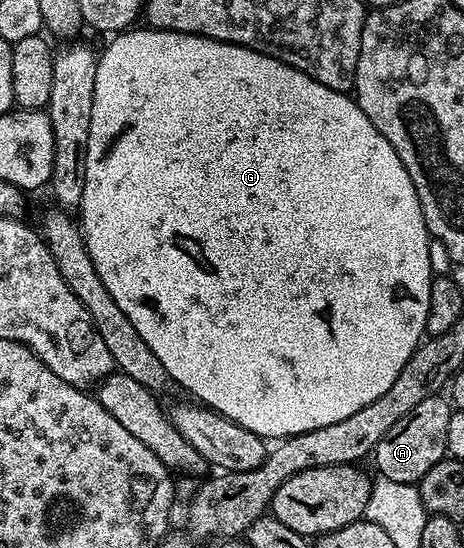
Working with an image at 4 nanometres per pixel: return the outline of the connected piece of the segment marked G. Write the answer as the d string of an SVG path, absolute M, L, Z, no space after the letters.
M130 27L130 28L128 28L128 29L126 29L126 30L124 30L124 31L122 31L122 32L120 32L120 33L118 33L118 34L116 34L116 36L114 36L114 37L113 37L113 38L112 38L112 40L110 40L110 41L113 41L113 42L111 42L111 43L110 43L110 45L109 45L109 46L107 46L107 47L106 47L106 49L105 49L105 50L103 50L103 51L102 51L102 50L100 50L100 53L99 53L99 56L98 56L98 58L97 58L97 70L96 70L96 71L95 71L95 103L91 103L91 131L87 131L87 147L86 147L86 148L85 148L85 182L84 182L84 183L83 183L83 199L82 199L82 200L81 200L81 203L80 203L80 206L79 206L79 214L80 214L80 213L81 213L81 217L80 217L80 216L79 216L79 226L80 226L80 230L81 230L81 231L82 231L82 233L83 233L83 234L84 234L84 238L85 238L85 245L86 245L86 249L87 249L87 251L88 251L88 252L89 252L89 253L90 253L90 257L91 257L91 263L93 263L93 264L94 264L94 267L95 267L95 271L97 271L97 272L98 272L98 275L99 275L99 279L101 279L101 280L102 280L102 281L103 281L103 285L104 285L104 286L105 286L105 287L107 287L107 291L109 291L109 292L110 292L110 293L111 293L111 298L112 298L112 299L115 299L115 303L116 303L116 304L117 304L117 306L118 306L118 307L119 307L119 311L123 311L123 315L127 315L127 319L131 319L131 327L135 327L135 331L139 331L139 339L143 339L143 343L147 343L147 347L151 347L151 351L155 351L155 359L159 359L159 363L163 363L163 367L167 367L167 375L168 375L168 376L169 376L169 380L170 380L170 382L172 382L172 384L173 384L173 385L174 385L174 386L176 386L176 385L182 385L182 387L183 387L183 388L185 388L185 389L186 389L186 391L187 391L187 392L189 392L189 393L190 393L190 395L191 395L191 396L193 396L193 397L190 397L190 398L193 398L193 399L196 399L196 400L197 400L197 401L198 401L198 402L200 402L200 404L202 404L202 405L204 405L204 406L206 406L206 407L208 407L208 408L210 408L210 409L213 409L213 410L215 410L215 411L216 411L216 412L217 412L217 413L220 413L220 414L221 414L221 416L222 416L222 417L226 417L226 418L227 418L227 419L228 419L228 420L229 420L229 421L234 421L234 422L235 422L235 423L236 423L236 425L238 425L238 426L239 426L239 427L243 427L243 428L244 428L244 429L246 429L246 430L247 430L247 431L251 431L251 432L252 432L252 433L254 433L254 434L255 434L255 435L259 435L259 436L260 436L260 437L264 437L264 438L266 438L266 439L272 439L272 437L277 437L277 438L273 438L273 439L288 439L288 438L291 438L291 437L294 437L294 436L295 436L295 435L299 435L299 434L300 434L300 433L302 433L302 432L303 432L303 431L315 431L315 430L316 430L316 429L318 429L318 428L319 428L319 427L327 427L327 426L328 426L328 425L330 425L330 424L331 424L331 423L339 423L339 419L347 419L347 418L348 418L348 417L350 417L350 416L351 416L351 415L355 415L355 411L363 411L363 407L367 407L367 406L368 406L368 405L370 405L370 404L371 404L371 403L375 403L375 399L379 399L379 398L380 398L380 397L381 397L381 396L382 396L382 395L383 395L383 391L387 391L387 387L391 387L391 383L395 383L395 379L399 379L399 371L403 371L403 367L407 367L407 359L411 359L411 355L412 355L412 354L413 354L413 352L415 352L415 350L417 350L417 346L418 346L418 345L420 345L420 344L421 344L421 342L422 342L422 340L423 340L423 338L424 338L424 337L425 337L425 336L426 336L426 332L425 332L425 324L426 324L426 323L427 323L427 311L428 311L428 310L429 310L429 308L430 308L430 307L431 307L431 283L432 283L432 282L433 282L433 279L434 279L434 276L435 276L435 270L433 270L433 257L432 257L432 255L431 255L431 254L429 254L429 244L431 244L431 238L430 238L430 235L429 235L429 228L428 228L428 227L427 227L427 223L426 223L426 222L425 222L425 216L424 216L424 215L423 215L423 207L422 207L422 206L421 206L421 204L420 204L420 203L419 203L419 195L418 195L418 194L417 194L417 192L416 192L416 191L415 191L415 183L411 183L411 175L407 175L407 167L403 167L403 163L402 163L402 162L401 162L401 160L400 160L400 159L399 159L399 155L395 155L395 147L391 147L391 143L387 143L387 139L383 139L383 135L382 135L382 134L381 134L381 132L380 132L380 131L379 131L379 130L377 130L377 128L376 128L376 127L375 127L375 123L371 123L371 119L367 119L367 115L363 115L363 111L362 111L362 110L361 110L361 109L360 109L360 107L358 107L358 105L357 105L357 103L356 103L356 100L354 100L354 98L353 98L353 97L352 97L352 96L350 96L350 94L349 94L349 93L340 93L340 92L339 92L339 91L331 91L331 87L323 87L323 83L315 83L315 79L311 79L311 75L303 75L303 71L299 71L299 70L298 70L298 69L296 69L296 68L295 68L295 67L291 67L291 66L290 66L290 65L288 65L288 64L287 64L287 63L283 63L283 62L282 62L282 61L280 61L280 60L279 60L279 59L275 59L275 58L274 58L274 57L272 57L272 56L271 56L271 55L263 55L263 54L262 54L262 53L260 53L260 52L259 52L259 51L255 51L255 50L254 50L254 49L248 49L248 48L247 48L247 47L243 47L243 46L242 46L242 45L236 45L236 44L235 44L235 43L223 43L223 42L222 42L222 41L216 41L216 40L215 40L215 39L211 39L211 38L210 38L210 37L204 37L204 36L203 36L203 35L195 35L195 34L194 34L194 33L180 33L180 32L179 32L179 31L167 31L167 30L166 30L166 29L155 29L155 28L152 28L152 27L144 27L144 28L145 28L145 29L137 29L137 28L138 28L138 27Z

